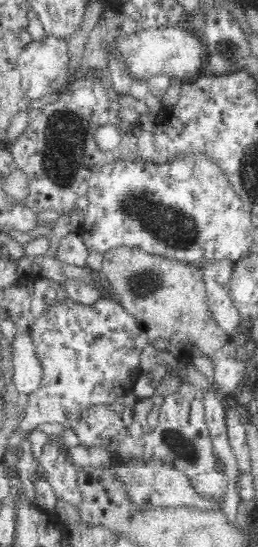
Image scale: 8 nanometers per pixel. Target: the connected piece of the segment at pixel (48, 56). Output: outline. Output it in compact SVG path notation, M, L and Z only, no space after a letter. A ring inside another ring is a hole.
M52 35L42 40L30 40L17 64L22 86L32 99L47 96L65 79L67 72L67 46Z

